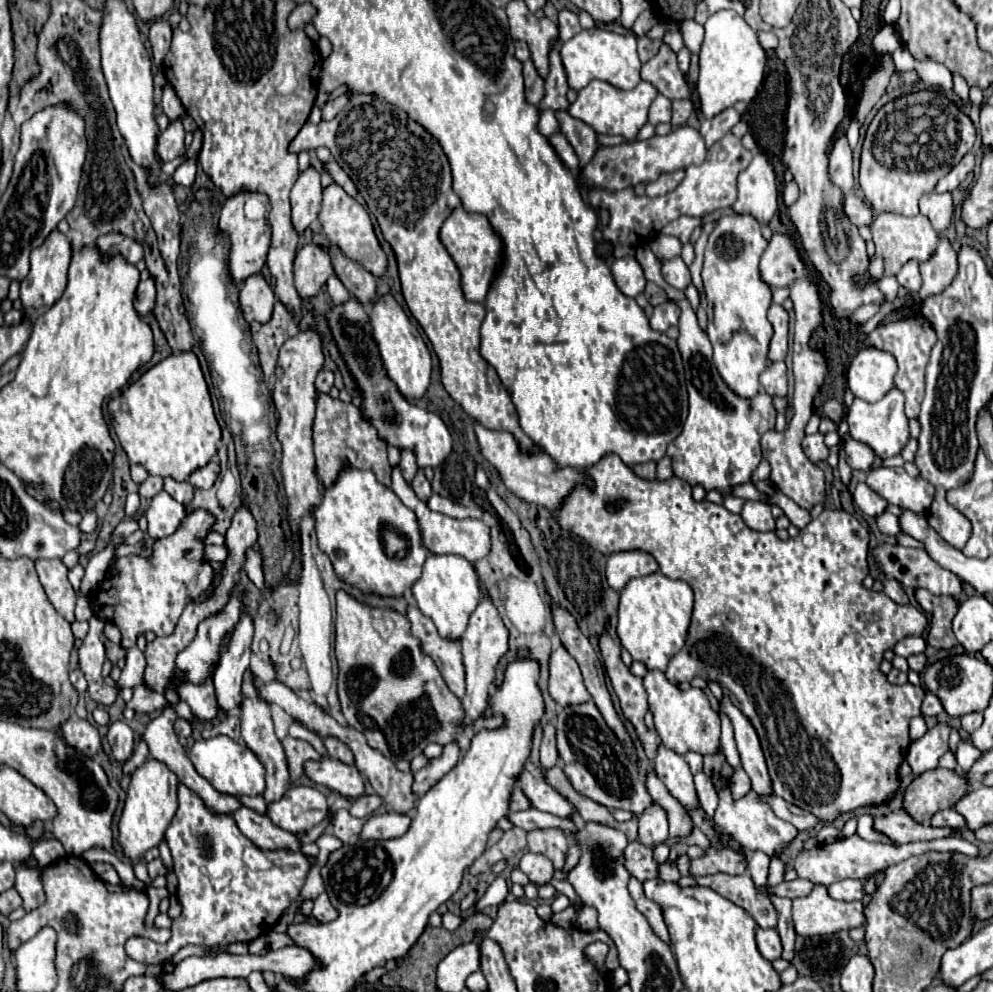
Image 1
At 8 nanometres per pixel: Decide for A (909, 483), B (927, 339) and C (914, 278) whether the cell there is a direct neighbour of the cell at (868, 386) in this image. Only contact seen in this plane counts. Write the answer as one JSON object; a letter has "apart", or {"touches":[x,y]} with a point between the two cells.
{"A":"apart","B":{"touches":[891,354]},"C":"apart"}

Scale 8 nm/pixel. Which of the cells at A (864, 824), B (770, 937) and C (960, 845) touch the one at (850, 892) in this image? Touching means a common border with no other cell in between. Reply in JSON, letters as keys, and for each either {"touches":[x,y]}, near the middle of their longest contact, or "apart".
{"A":"apart","B":"apart","C":{"touches":[845,878]}}

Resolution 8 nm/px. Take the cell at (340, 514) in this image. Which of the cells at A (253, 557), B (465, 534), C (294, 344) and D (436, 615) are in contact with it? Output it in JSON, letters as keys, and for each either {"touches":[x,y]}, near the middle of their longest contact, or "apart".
{"A":"apart","B":{"touches":[415,516]},"C":{"touches":[319,501]},"D":{"touches":[421,572]}}

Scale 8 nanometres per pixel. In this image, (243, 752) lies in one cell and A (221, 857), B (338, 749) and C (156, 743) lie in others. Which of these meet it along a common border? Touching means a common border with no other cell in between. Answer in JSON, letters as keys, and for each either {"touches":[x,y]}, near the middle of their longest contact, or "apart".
{"A":"apart","B":"apart","C":{"touches":[206,778]}}

